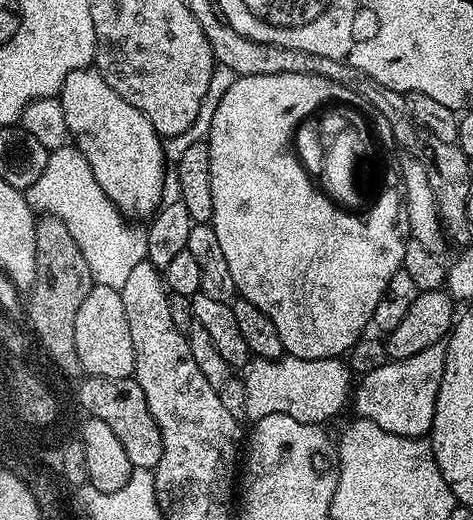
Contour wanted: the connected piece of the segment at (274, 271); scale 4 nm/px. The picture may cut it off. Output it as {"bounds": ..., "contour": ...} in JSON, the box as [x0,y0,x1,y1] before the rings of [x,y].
{"bounds":[206,75,404,359],"contour":[[[246,75],[237,77],[234,83],[230,83],[230,91],[222,95],[222,103],[218,103],[218,111],[214,111],[206,144],[210,151],[210,195],[214,195],[214,215],[210,224],[214,235],[218,235],[218,244],[222,246],[226,264],[230,267],[237,294],[254,303],[258,311],[270,315],[270,323],[274,323],[287,356],[298,359],[343,358],[365,336],[372,324],[374,307],[378,307],[378,299],[382,299],[382,291],[386,291],[386,283],[390,283],[390,278],[404,263],[404,189],[400,185],[397,158],[392,158],[392,149],[395,150],[397,144],[390,123],[386,123],[384,116],[369,101],[362,99],[362,95],[322,75]]]}

